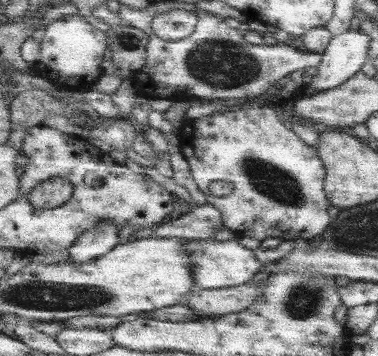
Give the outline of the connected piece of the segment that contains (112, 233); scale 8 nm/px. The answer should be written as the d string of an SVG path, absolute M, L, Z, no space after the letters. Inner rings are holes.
M103 221L103 223L95 225L85 235L81 235L81 239L77 239L77 243L69 249L71 259L77 263L87 263L87 261L99 259L99 257L107 255L109 251L117 249L119 247L119 229L121 227L117 227L117 223L113 223L113 221Z

